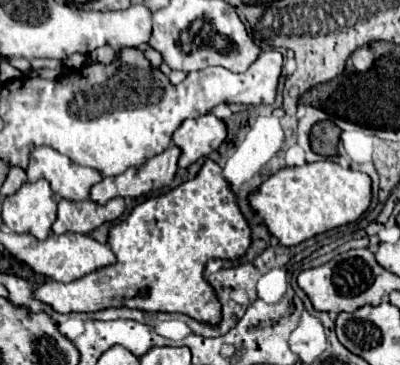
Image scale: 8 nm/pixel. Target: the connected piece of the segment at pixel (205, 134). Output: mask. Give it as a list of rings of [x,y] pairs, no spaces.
[[[214,114],[186,120],[172,136],[174,144],[182,150],[178,166],[188,168],[198,158],[204,158],[210,152],[218,150],[224,138],[226,138],[226,124],[218,120]]]

